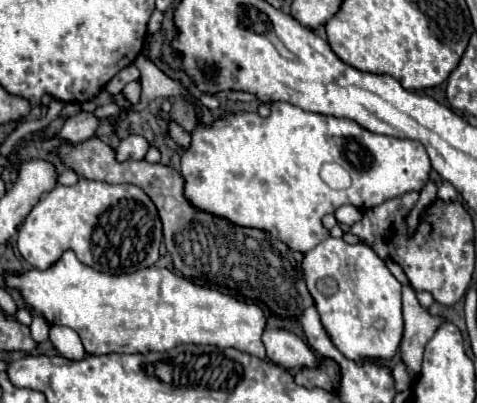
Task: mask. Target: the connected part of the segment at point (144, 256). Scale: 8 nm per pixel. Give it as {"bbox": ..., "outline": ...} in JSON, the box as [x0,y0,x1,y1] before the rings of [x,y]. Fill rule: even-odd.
{"bbox":[17,179,161,275],"outline":[[[81,179],[71,187],[57,185],[41,197],[19,229],[17,247],[23,259],[39,271],[57,263],[71,249],[87,267],[109,275],[123,275],[153,267],[159,261],[161,239],[157,207],[139,187]]]}

